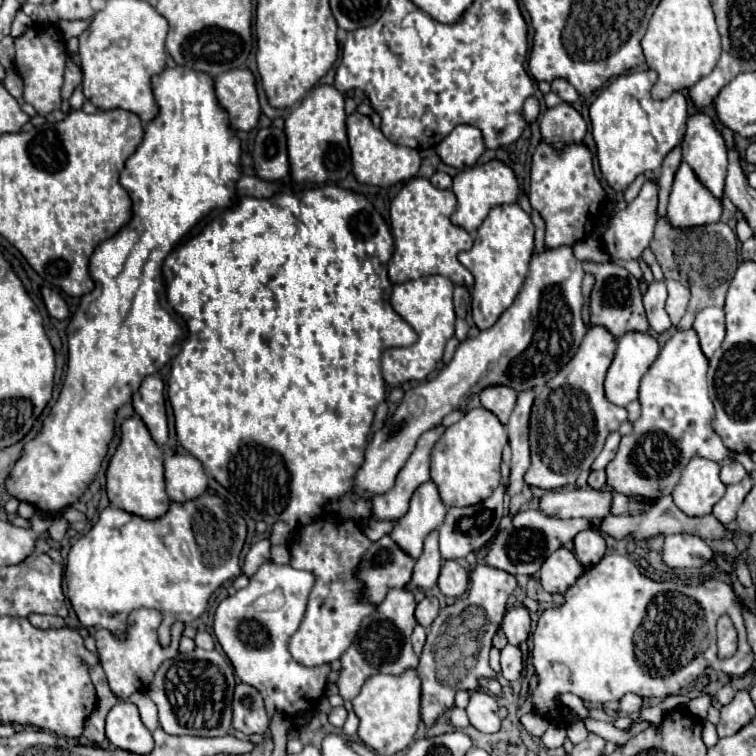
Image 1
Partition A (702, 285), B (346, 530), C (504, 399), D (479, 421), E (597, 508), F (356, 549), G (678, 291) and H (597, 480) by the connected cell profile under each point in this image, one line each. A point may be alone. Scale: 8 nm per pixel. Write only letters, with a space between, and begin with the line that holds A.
A
B F
C
D
E
G
H

